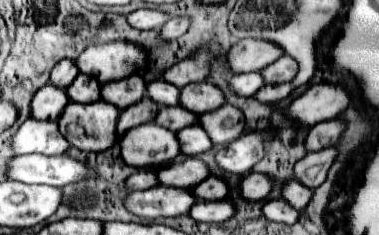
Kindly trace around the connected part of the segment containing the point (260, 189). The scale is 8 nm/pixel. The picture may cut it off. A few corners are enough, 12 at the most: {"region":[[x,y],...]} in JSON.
{"region":[[246,174],[240,194],[262,200],[272,190],[268,174]]}

